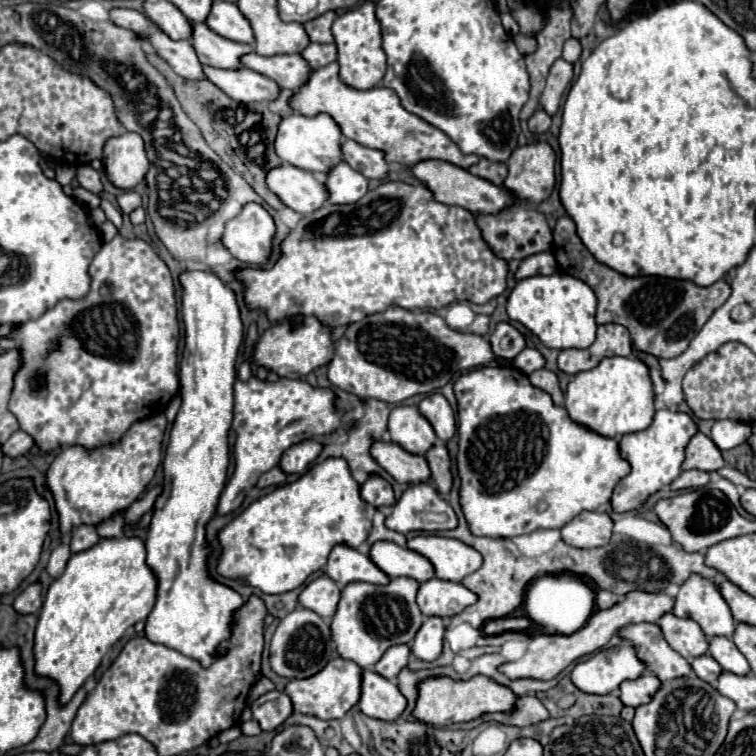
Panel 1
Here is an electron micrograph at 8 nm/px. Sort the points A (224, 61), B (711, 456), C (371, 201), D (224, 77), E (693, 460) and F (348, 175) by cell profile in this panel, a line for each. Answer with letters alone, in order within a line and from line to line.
A
B E
C
D
F

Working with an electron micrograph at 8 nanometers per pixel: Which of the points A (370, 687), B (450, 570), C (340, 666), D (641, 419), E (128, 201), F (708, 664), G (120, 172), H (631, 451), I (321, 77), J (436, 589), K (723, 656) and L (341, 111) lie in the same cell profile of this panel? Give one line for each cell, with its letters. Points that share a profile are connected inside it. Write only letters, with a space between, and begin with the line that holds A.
A
B
C
D
E
F
G
H
I L
J
K

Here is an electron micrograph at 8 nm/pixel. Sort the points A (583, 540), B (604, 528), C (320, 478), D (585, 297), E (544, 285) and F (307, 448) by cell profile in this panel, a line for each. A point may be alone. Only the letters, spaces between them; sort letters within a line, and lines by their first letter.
A B
C
D E
F

